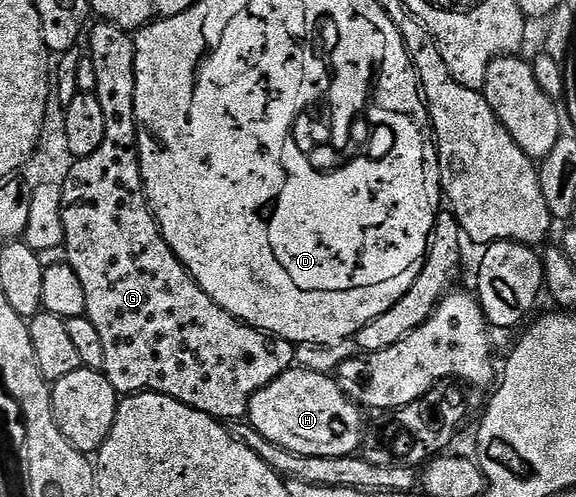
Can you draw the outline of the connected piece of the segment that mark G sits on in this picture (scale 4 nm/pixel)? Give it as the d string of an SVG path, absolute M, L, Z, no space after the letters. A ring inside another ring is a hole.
M106 22L96 23L96 28L91 32L91 52L89 58L93 62L93 70L97 74L97 86L95 97L101 102L101 110L105 117L105 138L101 138L101 146L93 150L93 154L80 156L76 159L73 170L69 170L69 178L63 183L61 194L61 220L64 223L64 240L66 263L73 266L81 286L85 289L85 306L87 307L86 318L93 322L97 329L97 335L101 337L101 343L105 350L105 362L101 369L113 390L120 397L133 396L137 392L156 392L162 396L173 398L193 410L201 410L209 414L213 419L220 422L239 422L244 419L251 405L253 394L257 394L269 382L281 378L295 364L295 345L290 344L279 336L268 336L267 333L259 331L258 328L242 324L235 316L231 316L187 272L186 266L175 256L175 251L167 245L161 234L159 224L155 221L155 215L147 205L147 194L143 190L143 179L141 178L141 166L139 165L139 131L137 130L137 118L135 117L135 37L126 28L118 28L116 24Z

